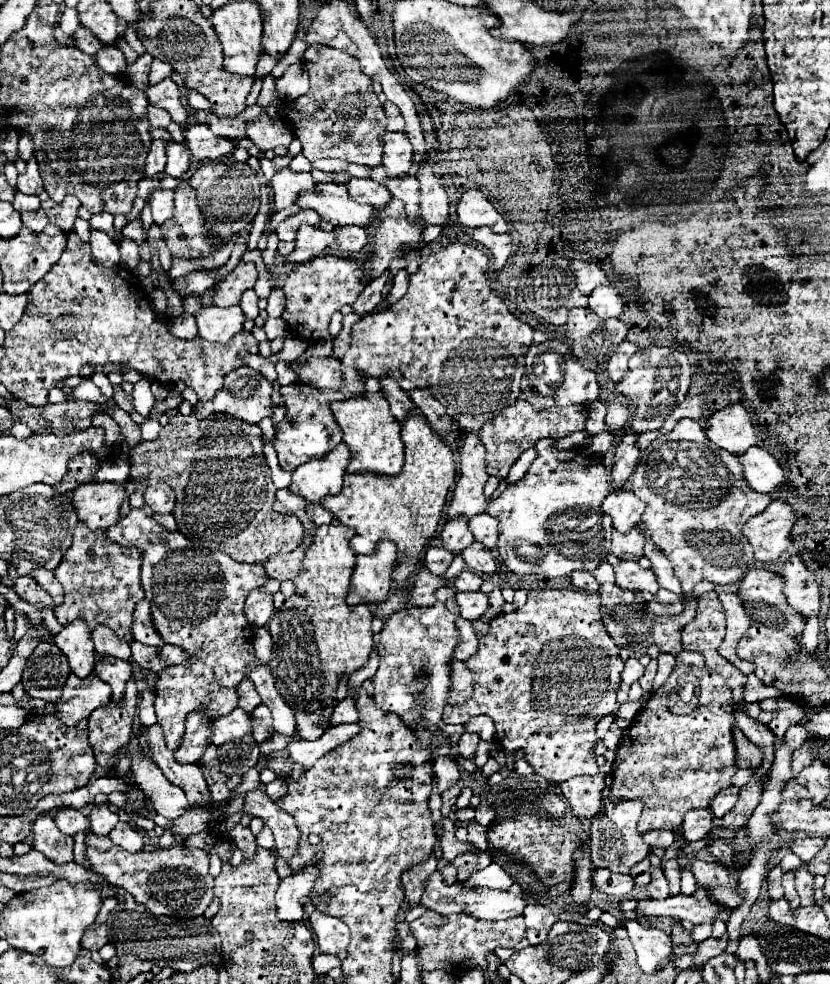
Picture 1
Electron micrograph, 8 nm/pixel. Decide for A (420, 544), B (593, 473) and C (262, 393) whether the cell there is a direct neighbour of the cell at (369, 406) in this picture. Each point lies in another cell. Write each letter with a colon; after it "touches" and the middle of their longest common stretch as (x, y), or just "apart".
A: touches (383, 473)
B: apart
C: apart

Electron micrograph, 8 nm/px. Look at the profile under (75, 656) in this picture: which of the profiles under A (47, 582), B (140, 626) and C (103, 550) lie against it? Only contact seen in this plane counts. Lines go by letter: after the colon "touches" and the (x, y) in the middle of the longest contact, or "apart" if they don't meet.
A: apart
B: apart
C: touches (80, 619)

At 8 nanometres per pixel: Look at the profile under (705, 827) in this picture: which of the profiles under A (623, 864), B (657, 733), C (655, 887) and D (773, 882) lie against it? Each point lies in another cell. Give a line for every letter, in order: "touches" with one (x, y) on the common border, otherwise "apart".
A: apart
B: touches (692, 809)
C: apart
D: apart

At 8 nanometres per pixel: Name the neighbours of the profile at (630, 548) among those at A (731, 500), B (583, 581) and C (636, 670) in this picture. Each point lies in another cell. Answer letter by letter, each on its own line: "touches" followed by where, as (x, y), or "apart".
A: touches (642, 533)
B: apart
C: apart

